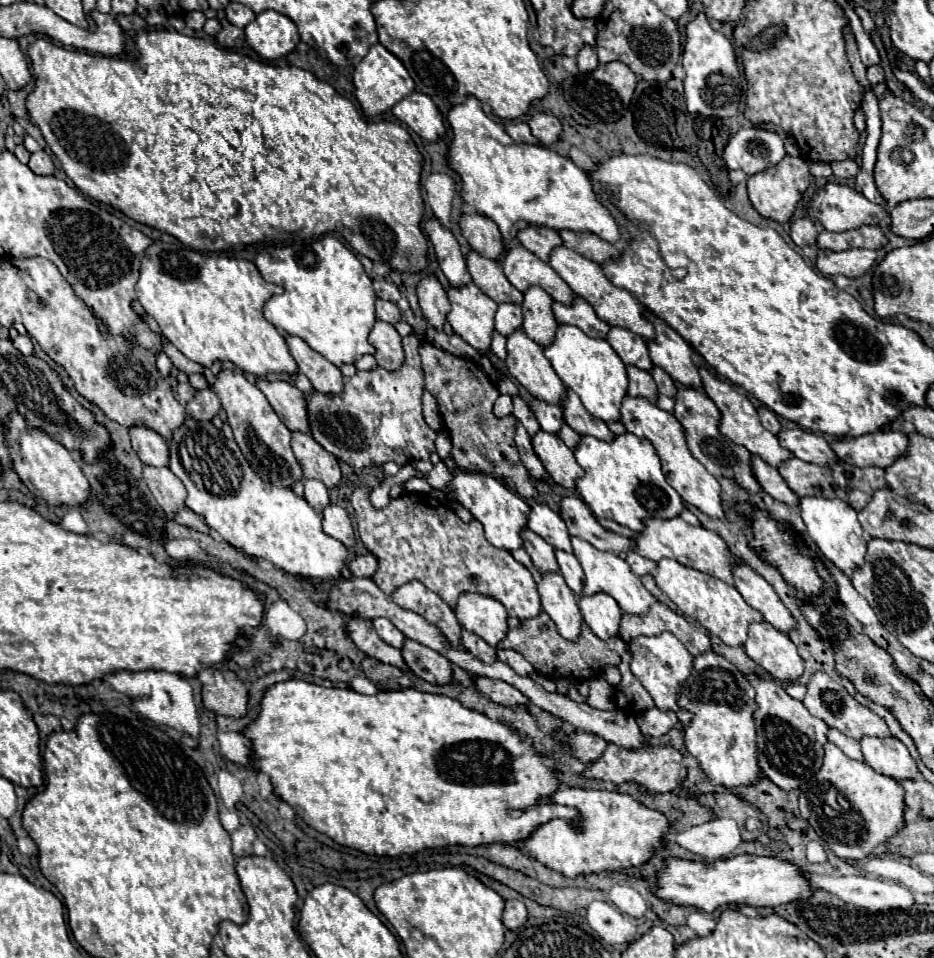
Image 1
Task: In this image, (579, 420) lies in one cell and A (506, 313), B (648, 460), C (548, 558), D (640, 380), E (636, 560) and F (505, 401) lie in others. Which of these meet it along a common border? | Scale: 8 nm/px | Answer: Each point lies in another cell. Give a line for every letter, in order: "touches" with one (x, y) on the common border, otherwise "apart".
A: apart
B: touches (597, 437)
C: apart
D: apart
E: apart
F: apart

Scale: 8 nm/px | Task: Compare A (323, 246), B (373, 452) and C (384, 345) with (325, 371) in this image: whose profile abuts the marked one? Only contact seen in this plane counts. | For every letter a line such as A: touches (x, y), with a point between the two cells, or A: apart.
A: touches (313, 349)
B: touches (333, 393)
C: apart

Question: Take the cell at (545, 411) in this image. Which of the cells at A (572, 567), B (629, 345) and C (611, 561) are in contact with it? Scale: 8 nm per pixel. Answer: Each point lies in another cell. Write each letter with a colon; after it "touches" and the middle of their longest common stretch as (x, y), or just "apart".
A: apart
B: apart
C: apart

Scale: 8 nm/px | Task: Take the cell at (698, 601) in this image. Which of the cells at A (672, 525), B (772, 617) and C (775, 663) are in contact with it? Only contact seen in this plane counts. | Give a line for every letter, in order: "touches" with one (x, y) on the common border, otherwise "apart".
A: touches (697, 569)
B: touches (748, 603)
C: touches (747, 630)

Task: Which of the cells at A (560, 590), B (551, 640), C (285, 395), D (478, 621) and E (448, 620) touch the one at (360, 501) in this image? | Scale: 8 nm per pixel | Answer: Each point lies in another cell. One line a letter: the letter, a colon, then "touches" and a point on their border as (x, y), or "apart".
A: touches (539, 597)
B: touches (525, 618)
C: apart
D: touches (483, 595)
E: touches (427, 589)

